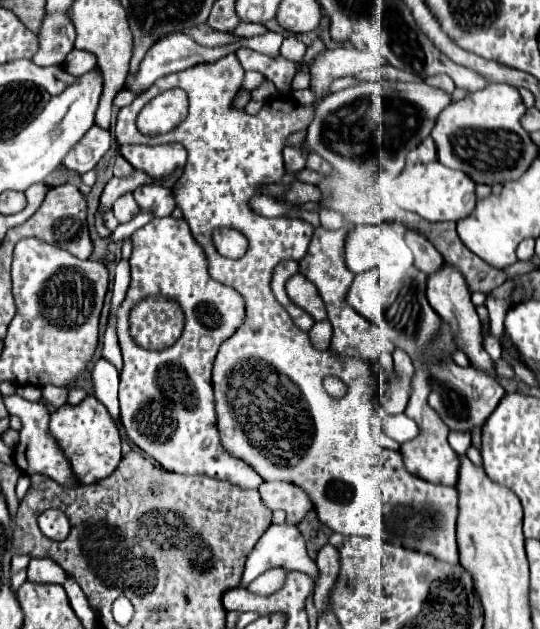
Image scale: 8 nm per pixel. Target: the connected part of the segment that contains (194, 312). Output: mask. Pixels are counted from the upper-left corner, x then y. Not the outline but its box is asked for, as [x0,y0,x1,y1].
[116,218,262,488]

